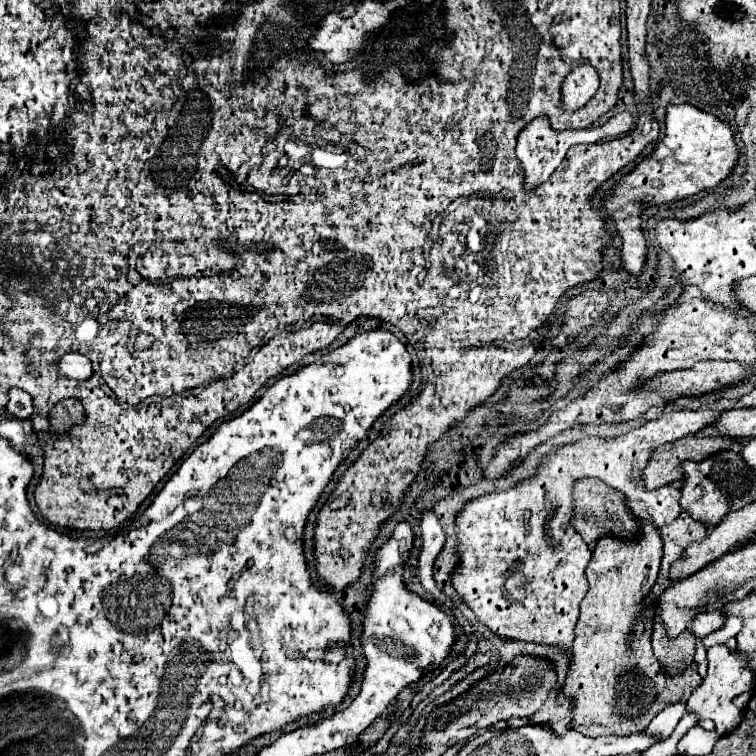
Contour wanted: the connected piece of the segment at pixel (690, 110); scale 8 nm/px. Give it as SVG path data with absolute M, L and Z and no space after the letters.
M672 104L666 112L666 136L630 174L622 176L614 192L604 198L606 214L612 216L618 234L622 236L622 264L630 274L642 274L648 246L642 234L642 210L650 206L672 204L676 200L696 196L724 182L738 162L738 146L730 126L716 116L710 116L690 104Z

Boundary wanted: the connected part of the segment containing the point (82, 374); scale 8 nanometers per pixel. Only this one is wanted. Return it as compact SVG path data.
M66 354L58 361L58 370L62 378L86 380L92 376L92 364L82 354Z

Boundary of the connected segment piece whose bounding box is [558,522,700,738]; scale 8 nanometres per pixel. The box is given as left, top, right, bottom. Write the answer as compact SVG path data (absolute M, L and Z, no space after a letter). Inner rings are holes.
M642 522L642 530L646 530L642 542L626 544L614 542L614 538L602 538L586 568L590 588L580 606L572 658L558 702L572 702L570 728L590 738L610 734L626 736L632 734L632 730L644 730L660 710L674 702L688 700L692 690L700 684L696 664L682 674L666 676L652 654L650 636L654 600L650 598L650 590L660 570L662 538L648 522ZM640 614L644 632L634 644L628 644L630 630L634 630Z

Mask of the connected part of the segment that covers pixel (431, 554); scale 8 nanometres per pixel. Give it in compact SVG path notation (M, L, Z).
M424 512L422 514L422 538L424 538L424 546L422 546L422 554L418 560L418 572L420 572L420 580L422 586L436 598L440 598L442 602L448 602L450 598L436 586L434 580L434 560L438 558L438 554L442 552L444 544L446 544L446 532L440 526L440 520L436 518L434 512Z

